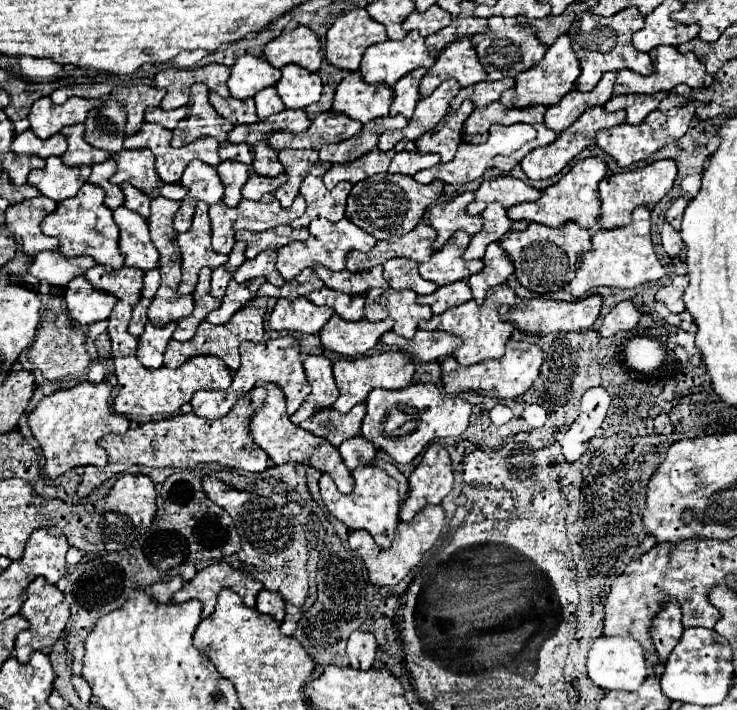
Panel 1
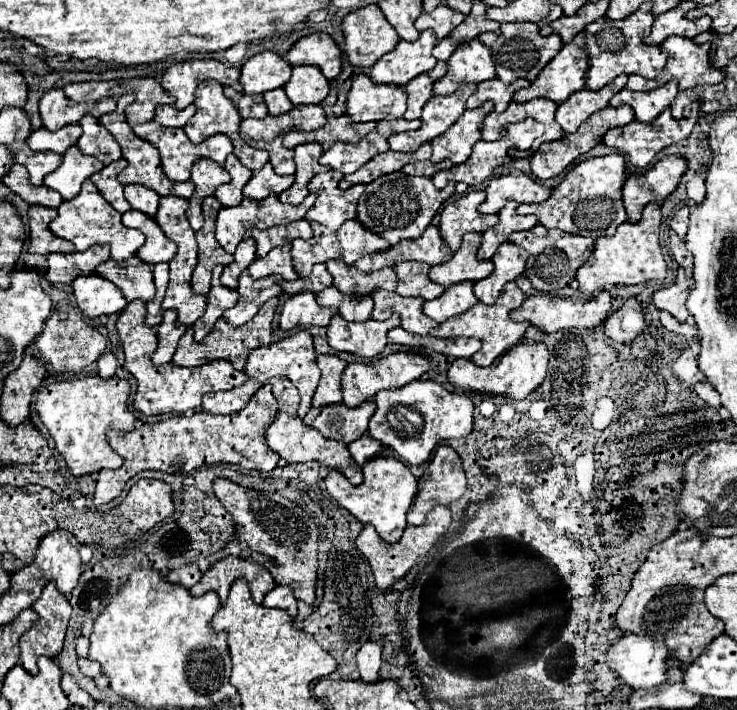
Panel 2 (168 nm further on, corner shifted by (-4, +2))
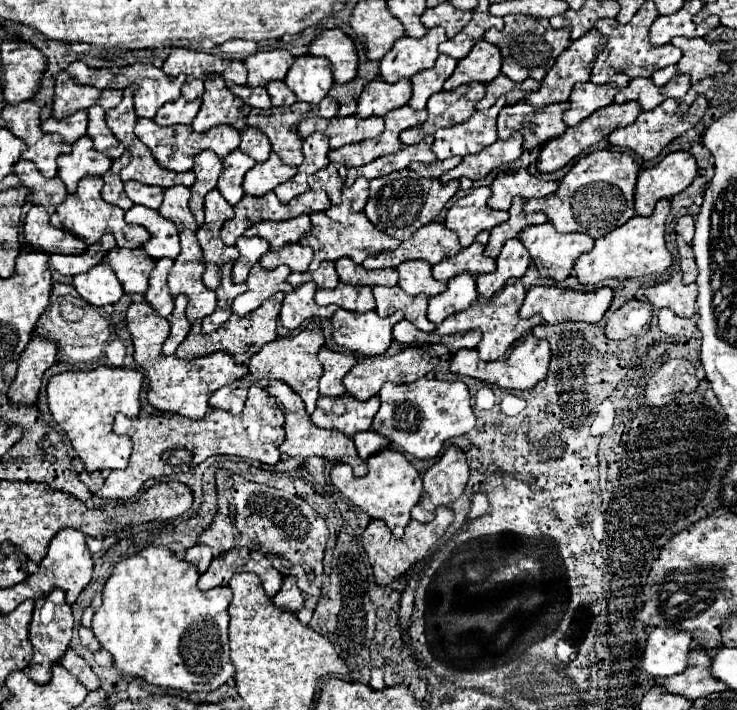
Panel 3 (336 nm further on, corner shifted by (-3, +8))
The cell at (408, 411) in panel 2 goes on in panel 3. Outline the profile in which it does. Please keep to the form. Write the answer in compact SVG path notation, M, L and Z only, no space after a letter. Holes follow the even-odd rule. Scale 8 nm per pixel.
M419 378L413 384L385 384L379 392L381 408L373 418L373 430L399 444L415 458L435 458L449 438L467 434L475 426L475 414L469 402L469 390L461 380L445 382Z

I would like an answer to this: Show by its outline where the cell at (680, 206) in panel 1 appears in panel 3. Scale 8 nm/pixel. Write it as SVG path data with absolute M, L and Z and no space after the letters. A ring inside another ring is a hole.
M683 216L683 218L677 222L675 230L677 230L677 234L681 234L681 236L691 244L693 232L695 232L695 220L693 220L693 216Z

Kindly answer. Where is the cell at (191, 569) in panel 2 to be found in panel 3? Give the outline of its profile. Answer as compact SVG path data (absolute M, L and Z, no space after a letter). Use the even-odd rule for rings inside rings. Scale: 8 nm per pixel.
M197 544L197 546L187 550L185 560L195 564L199 568L199 572L205 572L209 568L211 560L213 560L213 550L209 546L205 546L205 544Z

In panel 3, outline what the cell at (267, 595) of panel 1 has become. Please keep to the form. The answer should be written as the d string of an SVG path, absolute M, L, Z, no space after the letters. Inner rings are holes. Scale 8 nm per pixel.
M285 576L283 588L273 596L273 604L277 608L289 610L289 612L299 612L303 608L303 594L297 588L295 576Z

